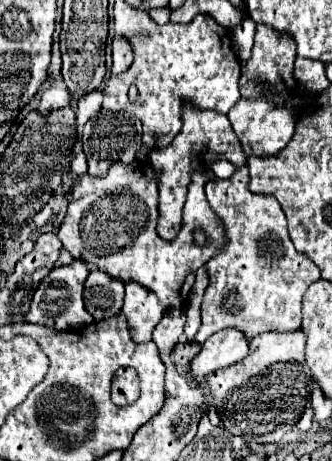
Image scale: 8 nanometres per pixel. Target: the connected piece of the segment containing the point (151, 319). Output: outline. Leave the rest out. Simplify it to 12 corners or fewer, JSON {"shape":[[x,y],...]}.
{"shape":[[125,284],[131,338],[151,340],[163,306],[141,284]]}

